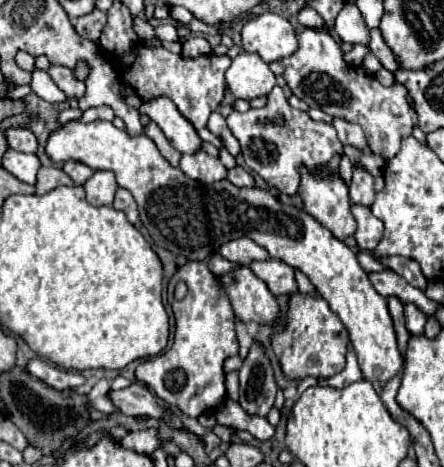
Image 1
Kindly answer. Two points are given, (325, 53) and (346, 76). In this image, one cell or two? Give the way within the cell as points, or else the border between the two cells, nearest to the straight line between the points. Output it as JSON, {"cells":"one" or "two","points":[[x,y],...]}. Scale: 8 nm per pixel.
{"cells":"one","points":[[331,68]]}

